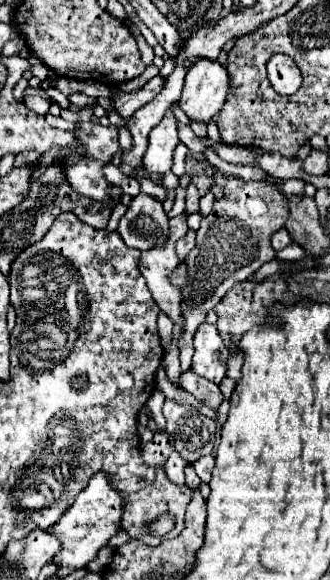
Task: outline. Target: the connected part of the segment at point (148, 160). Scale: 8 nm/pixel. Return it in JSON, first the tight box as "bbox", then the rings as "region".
{"bbox":[142,101,180,173],"region":[[[178,101],[174,105],[170,105],[164,119],[150,131],[148,151],[142,159],[142,163],[152,173],[166,173],[172,167],[172,151],[180,143],[178,119],[174,115],[176,107],[178,107]]]}

